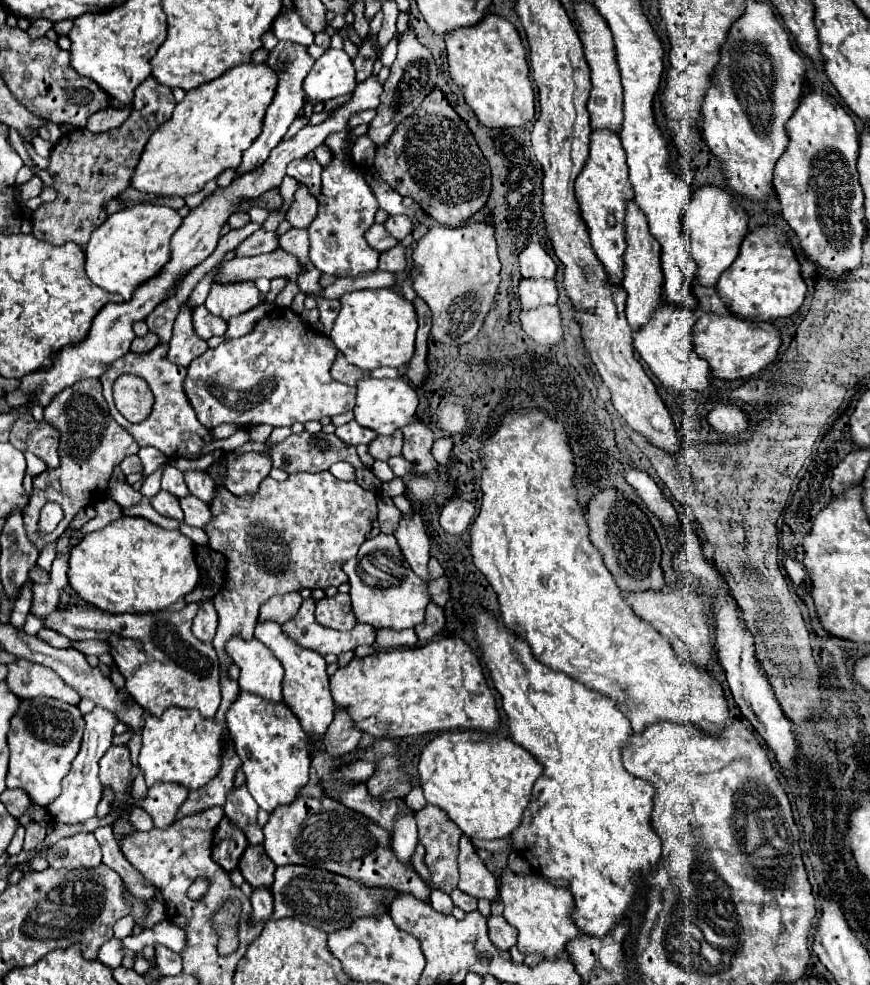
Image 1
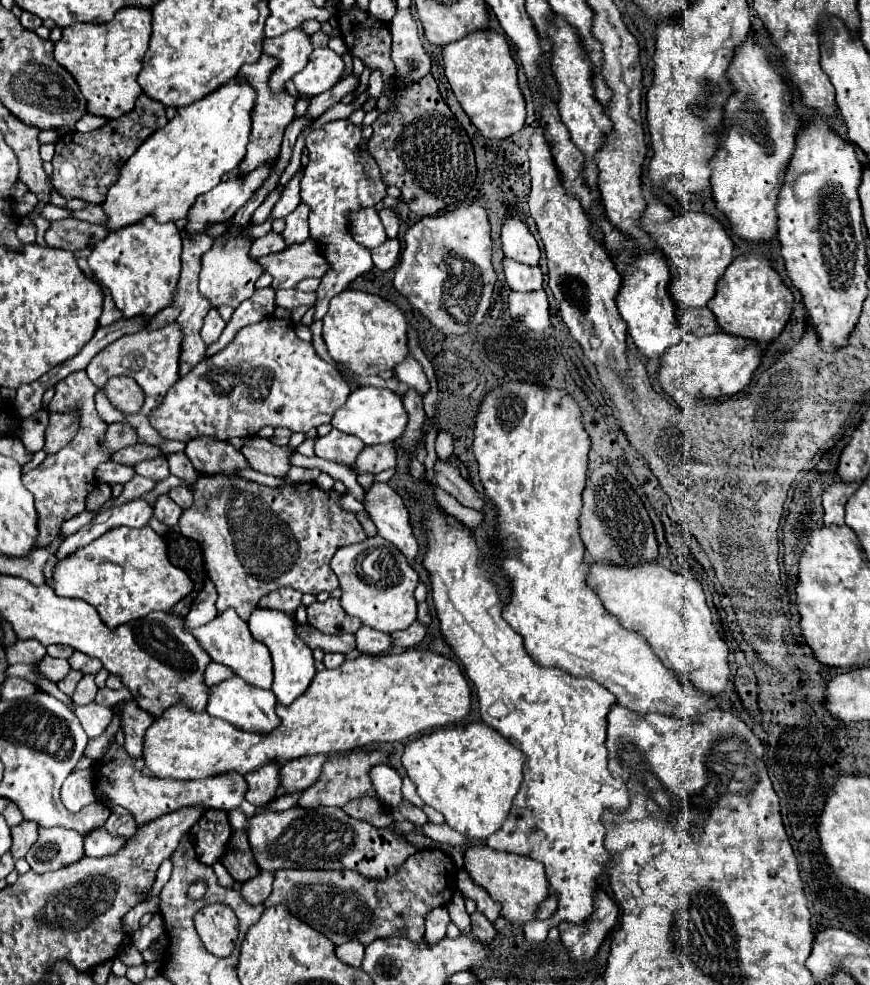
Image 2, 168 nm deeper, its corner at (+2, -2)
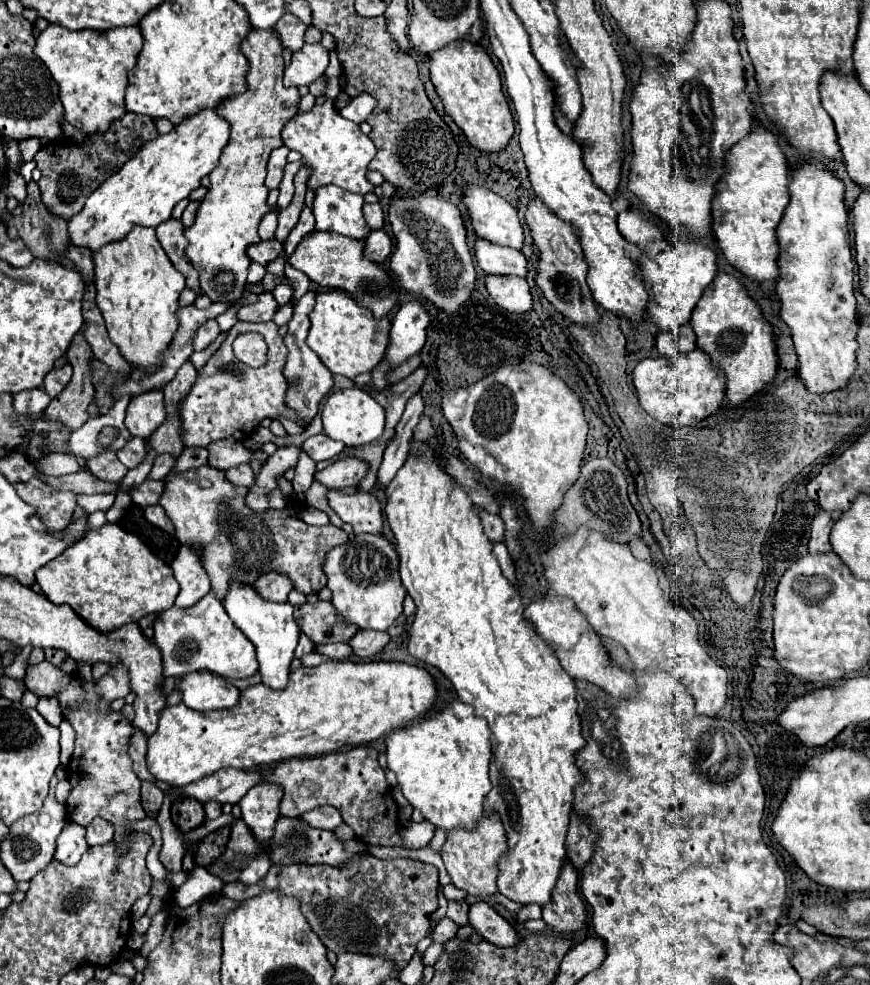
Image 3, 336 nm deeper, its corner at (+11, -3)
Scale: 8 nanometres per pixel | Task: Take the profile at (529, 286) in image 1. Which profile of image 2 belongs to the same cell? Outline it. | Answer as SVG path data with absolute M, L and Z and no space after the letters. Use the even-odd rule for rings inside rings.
M503 260L505 278L511 290L517 292L539 292L543 290L543 272L539 266L525 266L517 264L515 260Z

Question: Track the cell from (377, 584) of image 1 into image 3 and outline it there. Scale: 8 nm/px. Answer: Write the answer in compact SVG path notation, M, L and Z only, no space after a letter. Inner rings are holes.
M354 535L348 543L334 547L326 557L324 573L332 591L332 605L360 629L386 631L402 615L406 589L398 575L398 553L384 535Z

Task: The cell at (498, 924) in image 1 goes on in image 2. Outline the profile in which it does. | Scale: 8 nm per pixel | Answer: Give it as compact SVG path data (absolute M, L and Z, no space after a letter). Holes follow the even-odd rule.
M473 912L471 914L471 924L473 924L473 934L481 940L481 942L491 942L497 938L497 930L493 926L493 922L489 922L481 912Z

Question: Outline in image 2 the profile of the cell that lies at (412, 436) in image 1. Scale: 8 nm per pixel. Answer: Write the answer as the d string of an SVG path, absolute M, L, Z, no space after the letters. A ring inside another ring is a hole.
M437 460L435 466L433 466L433 472L435 472L435 482L445 492L449 492L451 496L455 496L463 506L475 508L475 510L483 508L483 500L477 496L477 492L473 490L473 486L461 476L461 472L459 472L457 466L449 466L447 462Z

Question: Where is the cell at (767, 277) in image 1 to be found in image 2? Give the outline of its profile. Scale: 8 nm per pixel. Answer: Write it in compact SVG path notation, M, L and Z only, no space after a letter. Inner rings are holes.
M745 252L737 256L727 272L717 282L717 294L709 300L711 312L717 316L721 330L733 332L735 336L745 336L767 344L777 338L793 312L793 292L783 282L781 274L773 268L773 262L759 252Z

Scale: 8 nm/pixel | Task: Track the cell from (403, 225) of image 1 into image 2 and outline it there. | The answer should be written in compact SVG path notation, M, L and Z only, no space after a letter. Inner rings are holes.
M383 208L383 210L379 212L379 218L381 218L383 226L385 226L387 236L389 236L389 238L397 238L397 232L399 232L399 220L397 220L395 212L389 210L389 208Z

